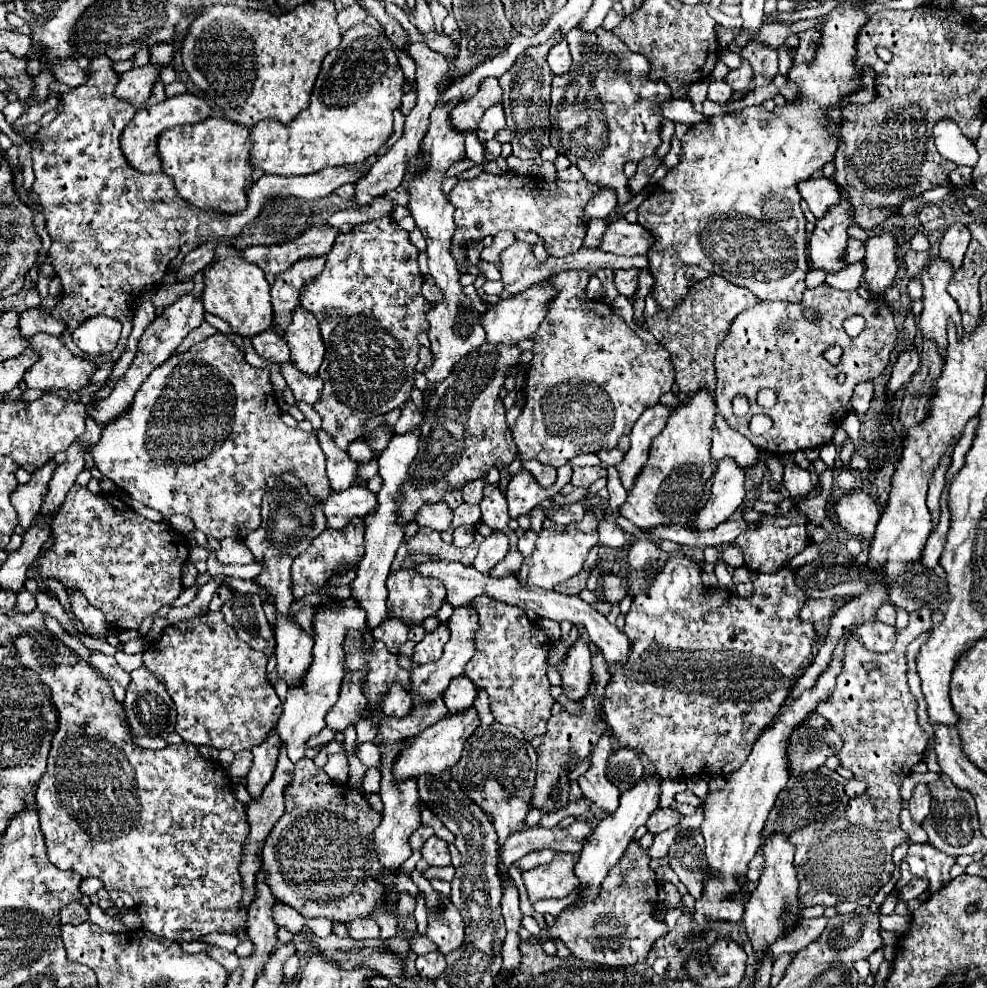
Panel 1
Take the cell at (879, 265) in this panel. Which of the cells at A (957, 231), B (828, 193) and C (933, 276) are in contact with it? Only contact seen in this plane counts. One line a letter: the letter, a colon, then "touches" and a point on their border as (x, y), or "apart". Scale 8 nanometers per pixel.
A: apart
B: apart
C: apart

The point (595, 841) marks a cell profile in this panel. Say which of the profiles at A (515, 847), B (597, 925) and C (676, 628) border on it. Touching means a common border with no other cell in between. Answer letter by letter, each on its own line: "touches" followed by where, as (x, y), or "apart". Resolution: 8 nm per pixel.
A: touches (587, 839)
B: touches (605, 877)
C: touches (657, 773)

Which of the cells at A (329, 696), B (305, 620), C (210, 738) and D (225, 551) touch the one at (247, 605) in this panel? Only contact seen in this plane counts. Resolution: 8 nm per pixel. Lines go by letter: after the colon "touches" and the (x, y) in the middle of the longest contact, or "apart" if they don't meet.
A: apart
B: apart
C: touches (239, 637)
D: apart

